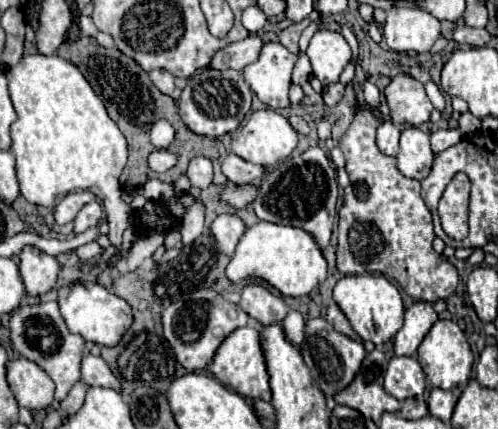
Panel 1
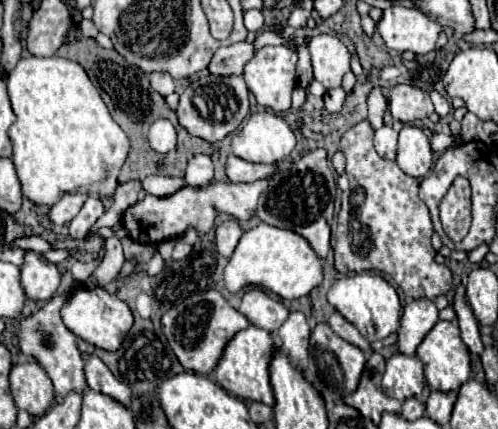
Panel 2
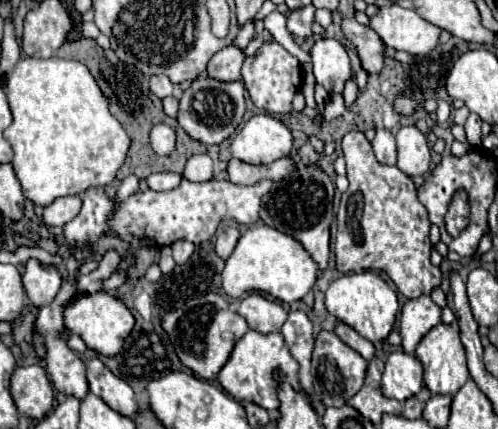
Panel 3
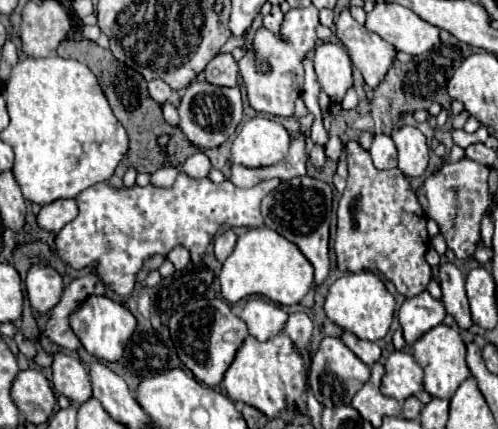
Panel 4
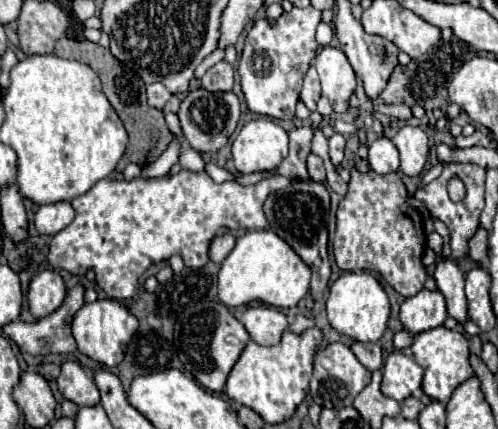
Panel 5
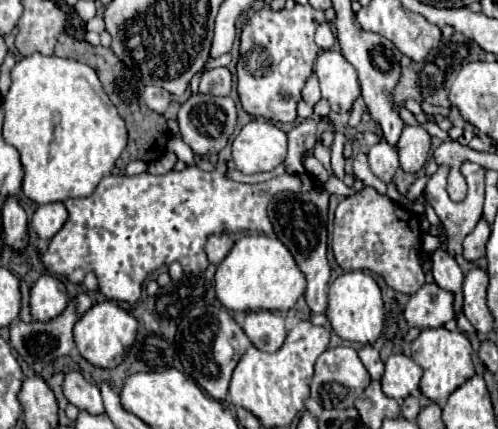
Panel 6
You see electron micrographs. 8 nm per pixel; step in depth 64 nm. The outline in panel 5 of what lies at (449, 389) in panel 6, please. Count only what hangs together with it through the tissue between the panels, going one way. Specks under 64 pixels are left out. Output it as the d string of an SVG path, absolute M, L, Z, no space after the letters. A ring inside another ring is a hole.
M444 326L420 332L414 342L412 342L412 352L414 352L414 360L424 368L424 380L422 380L422 390L426 392L426 396L430 396L432 400L440 400L440 402L448 402L452 392L456 390L456 386L460 386L464 380L468 380L470 376L474 376L468 356L470 356L470 348L468 348L468 340L456 332L456 330L448 330Z

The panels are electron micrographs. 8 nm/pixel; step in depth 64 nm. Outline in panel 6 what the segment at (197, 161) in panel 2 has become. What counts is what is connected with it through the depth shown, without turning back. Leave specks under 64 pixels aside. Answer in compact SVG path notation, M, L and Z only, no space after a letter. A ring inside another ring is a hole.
M170 138L170 140L168 140L168 148L174 150L176 156L178 156L178 160L182 160L186 166L196 166L194 152L192 152L192 148L190 148L184 140L180 140L180 138Z

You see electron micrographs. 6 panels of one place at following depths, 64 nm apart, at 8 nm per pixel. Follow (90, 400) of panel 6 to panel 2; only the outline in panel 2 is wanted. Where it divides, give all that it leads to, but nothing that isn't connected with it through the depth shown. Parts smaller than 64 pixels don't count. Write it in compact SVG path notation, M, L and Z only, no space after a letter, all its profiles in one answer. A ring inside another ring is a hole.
M95 259L90 262L82 262L82 260L78 260L78 262L76 262L76 266L74 266L74 278L76 278L76 282L78 282L78 284L82 284L82 282L84 282L84 278L88 278L88 276L98 268L101 261L101 259ZM72 290L62 292L60 296L48 300L38 312L34 312L30 316L24 316L18 322L18 334L16 334L20 352L36 358L36 362L46 370L46 374L54 382L56 394L60 394L60 396L66 396L70 390L84 392L84 388L86 388L86 380L84 380L84 372L82 372L84 360L82 360L82 354L78 350L78 340L80 338L64 326L62 316L60 316L60 308L62 308L62 304L64 304L64 300L68 298L70 292Z

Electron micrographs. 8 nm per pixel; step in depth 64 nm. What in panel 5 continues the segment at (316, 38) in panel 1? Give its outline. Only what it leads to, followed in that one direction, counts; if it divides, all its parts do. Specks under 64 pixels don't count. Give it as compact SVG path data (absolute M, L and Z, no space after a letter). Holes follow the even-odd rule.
M324 46L318 50L314 66L322 82L322 96L330 100L334 112L348 110L348 98L356 88L356 76L346 54L340 48Z

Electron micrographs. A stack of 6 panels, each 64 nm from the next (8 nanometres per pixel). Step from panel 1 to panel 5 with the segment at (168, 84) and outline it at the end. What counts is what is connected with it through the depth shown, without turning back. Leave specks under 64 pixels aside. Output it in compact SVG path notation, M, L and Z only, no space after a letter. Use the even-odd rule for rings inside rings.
M154 82L154 84L150 84L148 86L148 104L150 106L154 106L154 108L164 108L166 106L166 102L170 100L170 92L168 92L168 88L164 86L164 84L160 84L160 82Z

